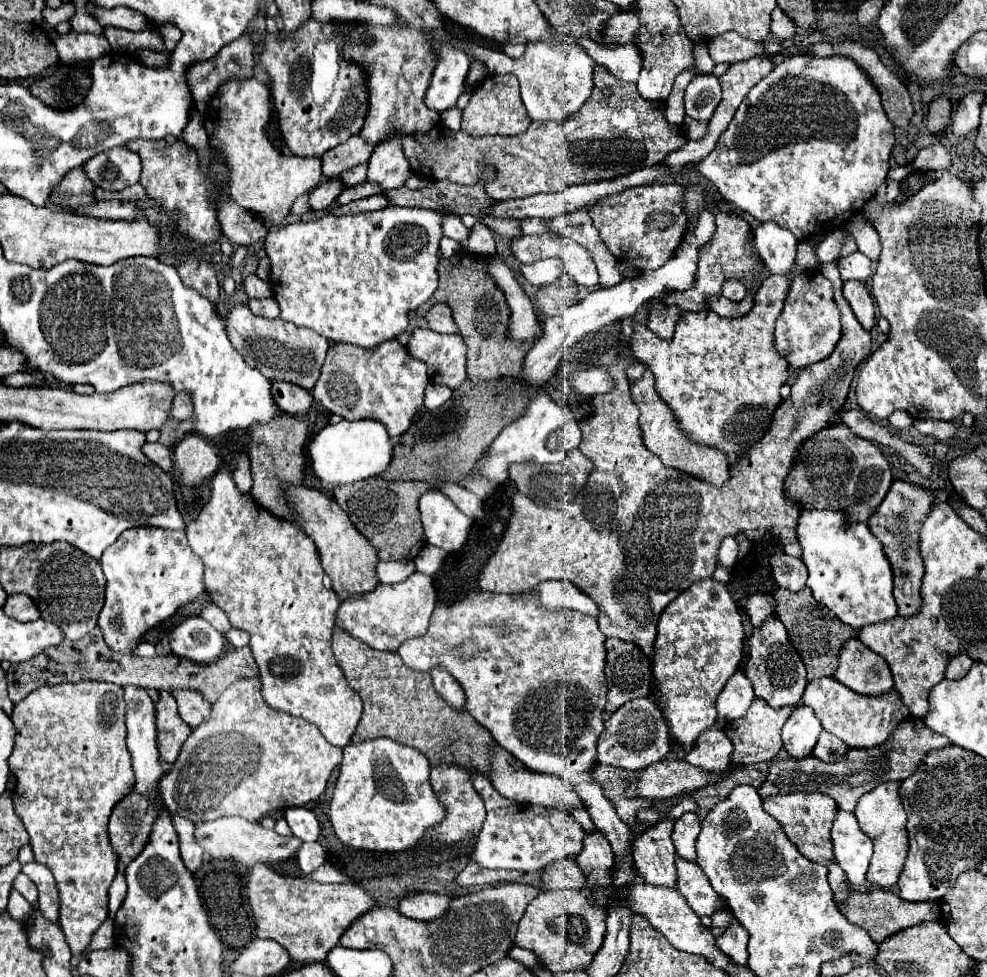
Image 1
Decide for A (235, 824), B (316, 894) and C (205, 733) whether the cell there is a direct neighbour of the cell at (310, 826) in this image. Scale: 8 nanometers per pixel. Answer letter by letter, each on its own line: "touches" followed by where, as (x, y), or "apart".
A: touches (298, 837)
B: apart
C: touches (294, 806)

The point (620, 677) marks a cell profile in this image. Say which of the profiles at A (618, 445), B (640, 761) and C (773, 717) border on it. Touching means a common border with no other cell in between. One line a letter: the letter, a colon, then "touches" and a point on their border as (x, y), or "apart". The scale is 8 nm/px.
A: touches (633, 644)
B: touches (625, 703)
C: apart

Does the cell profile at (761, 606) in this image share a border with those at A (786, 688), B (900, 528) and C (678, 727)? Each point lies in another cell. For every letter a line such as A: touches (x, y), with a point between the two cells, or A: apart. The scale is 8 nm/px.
A: touches (763, 622)
B: apart
C: touches (739, 608)

